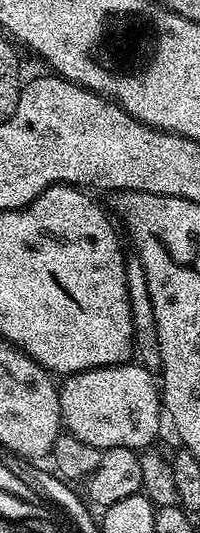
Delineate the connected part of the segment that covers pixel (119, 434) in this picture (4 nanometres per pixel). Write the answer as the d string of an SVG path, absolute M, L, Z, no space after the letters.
M140 364L102 366L68 374L59 386L59 403L66 433L105 451L109 448L129 448L136 452L159 437L161 390L157 378Z

